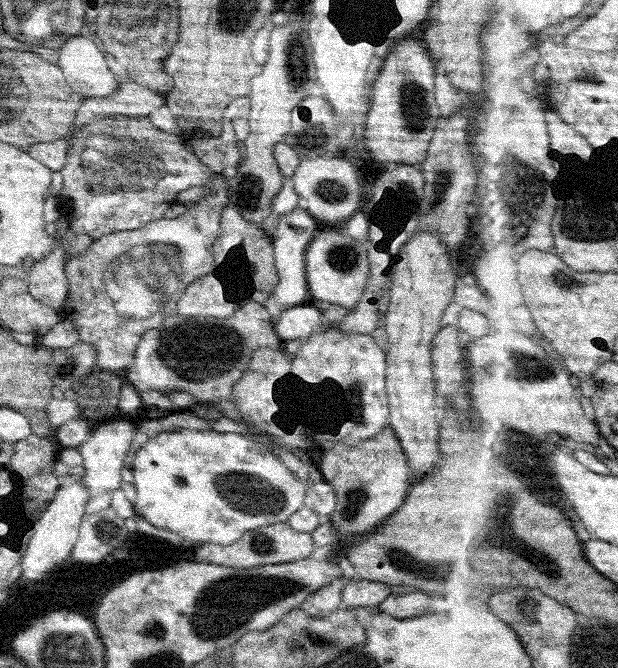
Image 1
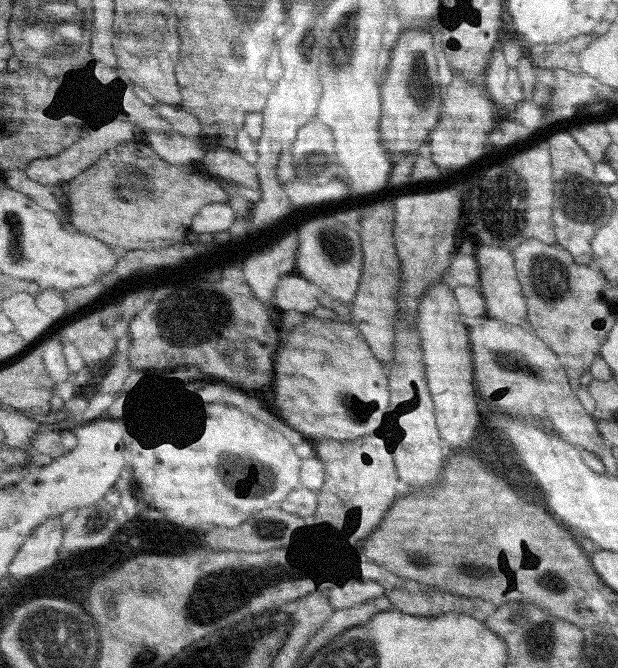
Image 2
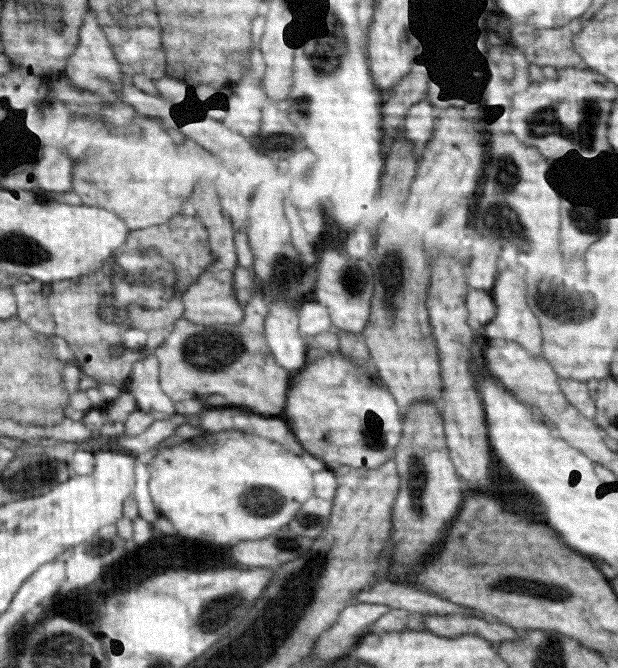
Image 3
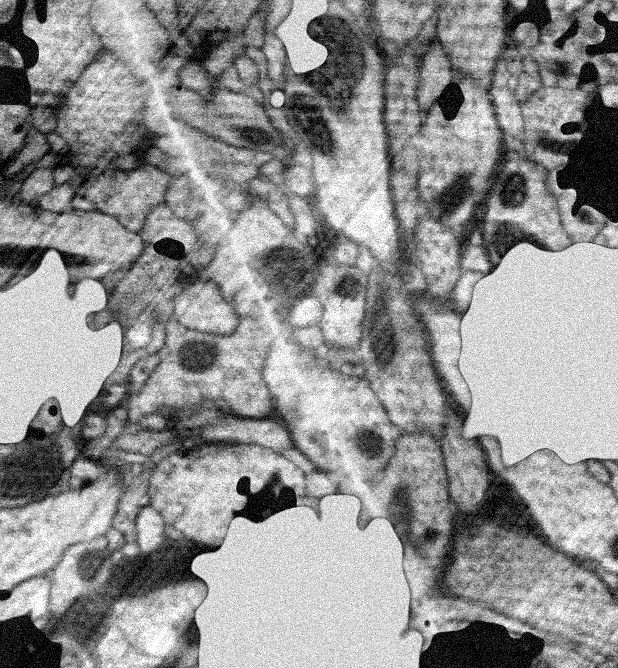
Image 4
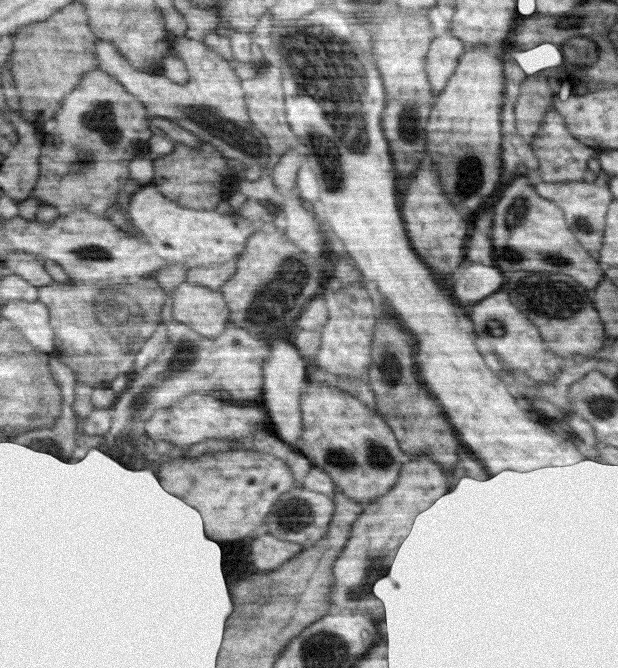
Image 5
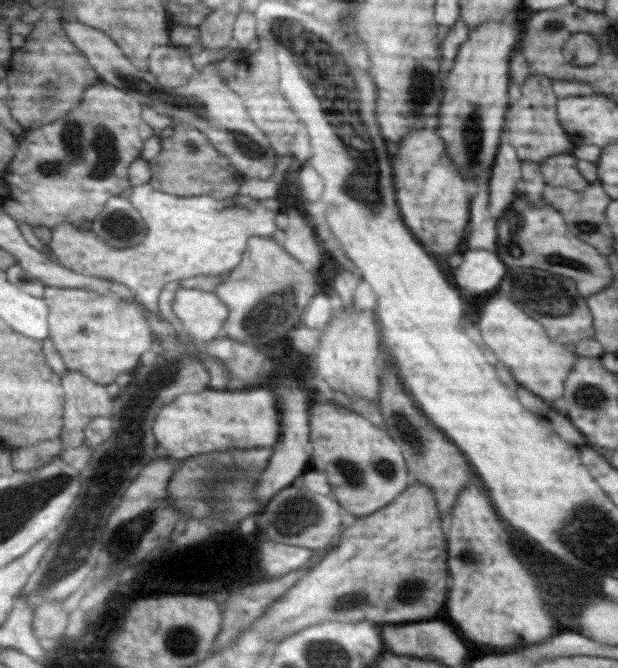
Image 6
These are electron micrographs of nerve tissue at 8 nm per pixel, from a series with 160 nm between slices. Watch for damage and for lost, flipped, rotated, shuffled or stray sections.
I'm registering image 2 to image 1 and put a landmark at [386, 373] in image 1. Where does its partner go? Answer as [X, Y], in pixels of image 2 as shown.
[383, 358]

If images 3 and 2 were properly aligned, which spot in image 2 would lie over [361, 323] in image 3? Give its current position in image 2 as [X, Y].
[349, 308]

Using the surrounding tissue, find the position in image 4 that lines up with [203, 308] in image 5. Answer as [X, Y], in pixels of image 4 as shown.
[206, 313]

